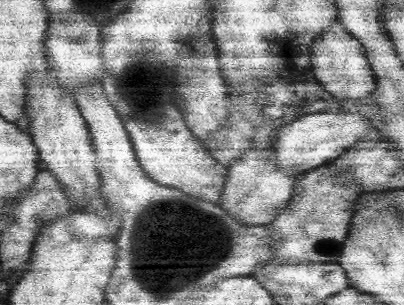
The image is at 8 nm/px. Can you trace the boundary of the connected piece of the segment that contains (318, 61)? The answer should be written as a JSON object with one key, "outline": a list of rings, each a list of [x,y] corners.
{"outline":[[[336,22],[312,44],[310,58],[312,58],[312,74],[316,74],[316,80],[338,98],[348,100],[362,98],[376,88],[376,78],[372,76],[372,66],[368,66],[364,44],[360,44],[358,38],[350,36],[346,32],[345,25],[340,22]]]}

